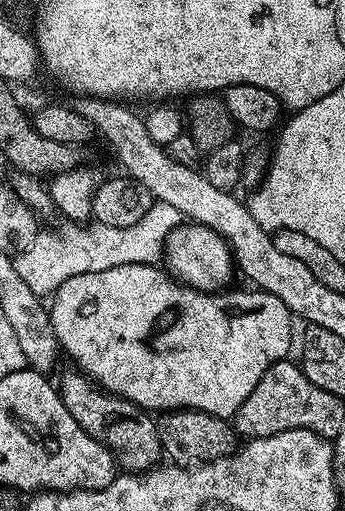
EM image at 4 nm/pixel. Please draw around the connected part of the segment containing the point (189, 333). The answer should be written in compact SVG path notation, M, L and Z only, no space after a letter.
M128 264L114 266L112 269L99 270L98 273L77 274L66 279L58 286L50 300L54 334L57 342L65 353L72 355L72 360L77 369L83 375L91 378L105 392L111 392L113 396L120 396L123 400L129 400L131 404L137 404L152 414L167 414L177 410L191 410L193 412L209 412L226 421L231 421L236 411L250 398L250 390L258 386L258 378L270 370L280 360L289 355L292 348L292 323L294 317L292 311L282 302L282 298L274 298L274 294L251 290L252 292L225 291L223 294L201 292L195 288L187 287L177 282L163 267L156 264Z

